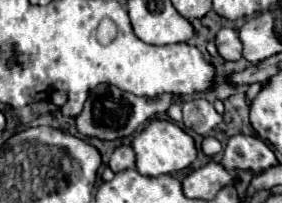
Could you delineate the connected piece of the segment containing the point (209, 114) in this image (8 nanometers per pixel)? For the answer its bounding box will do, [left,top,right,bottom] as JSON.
[183,98,223,135]

